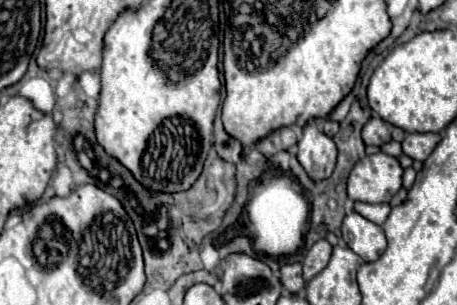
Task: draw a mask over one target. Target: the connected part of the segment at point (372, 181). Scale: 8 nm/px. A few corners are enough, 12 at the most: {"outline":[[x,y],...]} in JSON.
{"outline":[[364,156],[348,178],[348,198],[390,202],[402,186],[394,156]]}

